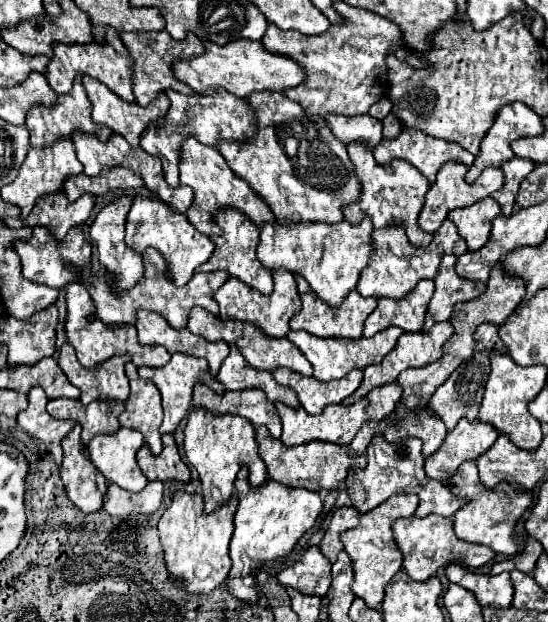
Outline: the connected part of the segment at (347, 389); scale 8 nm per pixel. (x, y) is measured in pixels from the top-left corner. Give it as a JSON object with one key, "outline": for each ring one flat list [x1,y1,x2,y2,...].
{"outline":[[273,369,273,377,277,383,291,387,297,393,303,409,309,415,319,415,323,407,341,403,345,397,349,397,359,387,363,379,363,371,353,369,351,373,347,373,347,377,327,381,327,383,315,381,315,377,303,377,289,369]]}

